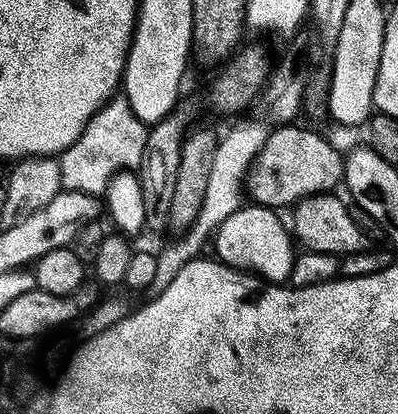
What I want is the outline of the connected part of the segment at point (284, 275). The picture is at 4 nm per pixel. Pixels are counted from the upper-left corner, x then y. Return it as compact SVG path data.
M246 204L235 210L213 235L215 257L237 270L255 274L267 283L285 283L293 269L296 250L287 225L282 224L277 214L273 207L255 204Z

